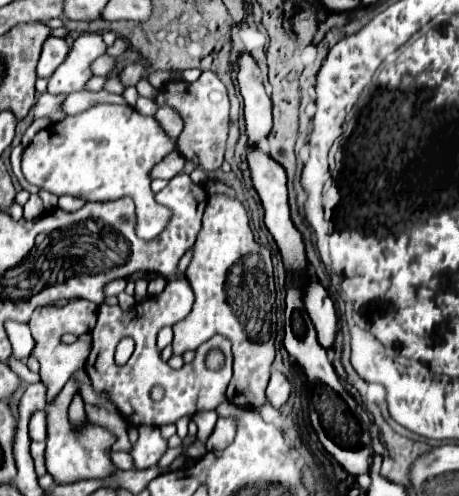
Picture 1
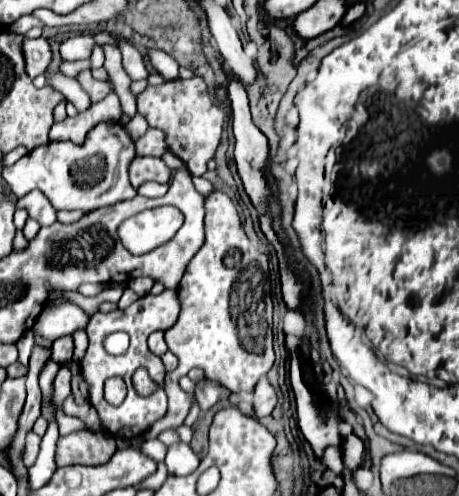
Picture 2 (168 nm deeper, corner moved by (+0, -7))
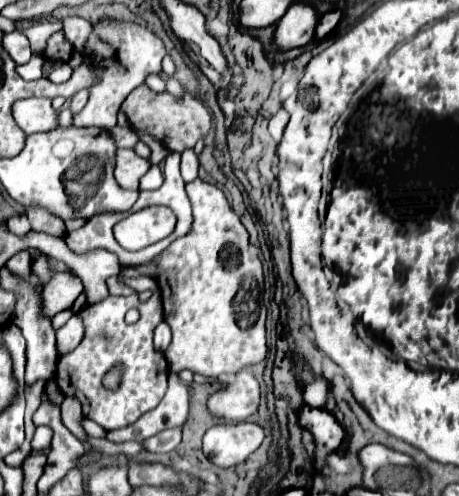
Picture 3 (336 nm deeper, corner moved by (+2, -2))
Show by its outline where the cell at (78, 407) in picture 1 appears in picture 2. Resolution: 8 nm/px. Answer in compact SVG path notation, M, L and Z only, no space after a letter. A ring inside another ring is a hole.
M78 431L58 439L56 463L58 467L66 465L104 465L116 453L116 441L104 433Z

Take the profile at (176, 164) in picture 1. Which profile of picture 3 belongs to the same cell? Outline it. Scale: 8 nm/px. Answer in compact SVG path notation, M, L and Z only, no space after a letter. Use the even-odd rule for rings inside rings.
M118 150L116 152L114 176L116 176L116 182L124 190L138 190L138 182L148 172L148 168L150 168L150 162L140 158L134 150Z

